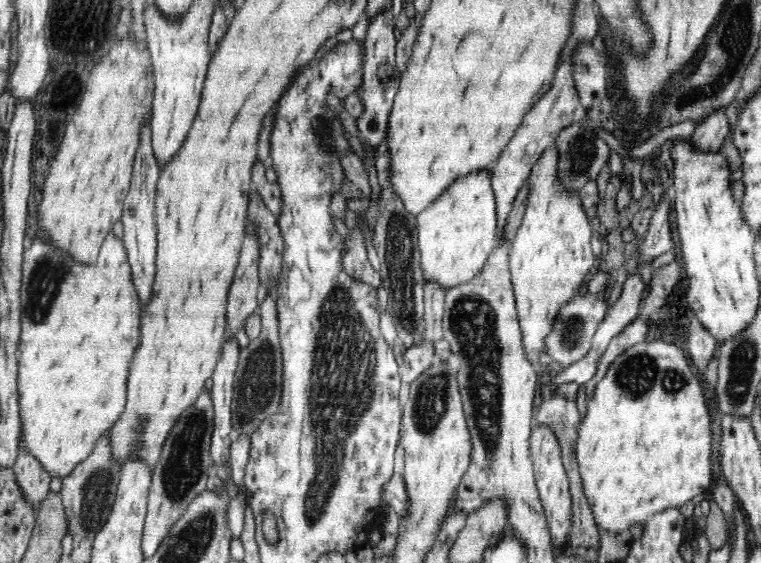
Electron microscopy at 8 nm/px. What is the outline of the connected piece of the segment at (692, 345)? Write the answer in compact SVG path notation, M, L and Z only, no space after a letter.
M693 322L687 341L686 350L688 350L690 362L694 367L699 368L701 378L704 379L707 371L706 366L708 366L714 352L718 350L716 339L704 325Z

